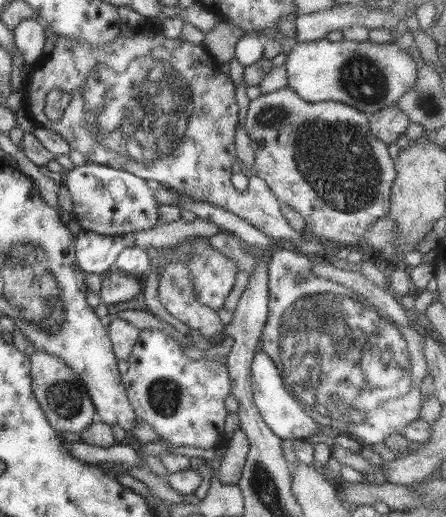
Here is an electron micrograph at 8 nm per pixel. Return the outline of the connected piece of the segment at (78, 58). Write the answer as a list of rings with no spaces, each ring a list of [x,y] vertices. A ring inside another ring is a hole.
[[[147,21],[142,26],[139,26],[139,29],[130,38],[125,39],[125,37],[118,36],[113,42],[107,44],[107,46],[101,46],[101,48],[91,48],[87,45],[77,44],[73,40],[69,40],[69,38],[57,37],[54,42],[53,51],[45,56],[45,63],[43,65],[35,65],[37,69],[31,71],[28,83],[23,83],[20,88],[23,91],[23,110],[35,121],[38,127],[50,129],[57,133],[57,135],[60,135],[69,144],[70,149],[81,152],[86,157],[87,162],[126,171],[141,179],[150,181],[151,184],[186,194],[195,201],[207,201],[207,203],[211,203],[215,207],[221,207],[225,211],[231,211],[233,215],[237,215],[239,219],[247,220],[247,223],[250,223],[251,227],[258,228],[259,231],[263,232],[263,235],[266,235],[272,240],[284,239],[292,241],[296,245],[301,241],[303,231],[296,231],[287,225],[286,219],[280,213],[280,203],[275,199],[273,192],[267,187],[263,179],[250,173],[247,188],[241,193],[231,186],[231,182],[229,182],[231,163],[237,161],[234,148],[234,131],[238,124],[238,107],[234,99],[235,89],[229,78],[229,74],[223,74],[219,71],[219,63],[214,60],[213,54],[205,50],[203,46],[195,46],[194,44],[181,41],[179,38],[167,39],[163,37],[158,27],[158,22]],[[52,89],[60,89],[61,92],[65,92],[71,96],[69,105],[67,105],[67,108],[63,111],[63,115],[61,115],[58,121],[49,120],[43,113],[45,96]]]

